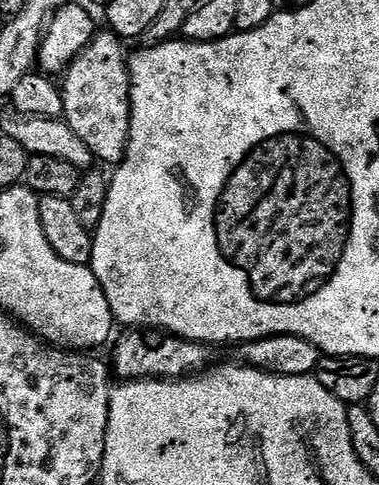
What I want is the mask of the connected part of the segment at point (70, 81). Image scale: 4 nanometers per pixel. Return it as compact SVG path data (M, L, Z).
M110 30L97 31L90 43L73 58L63 73L64 112L62 118L90 146L97 161L119 165L128 149L132 125L132 74L130 60L124 56L125 45Z

